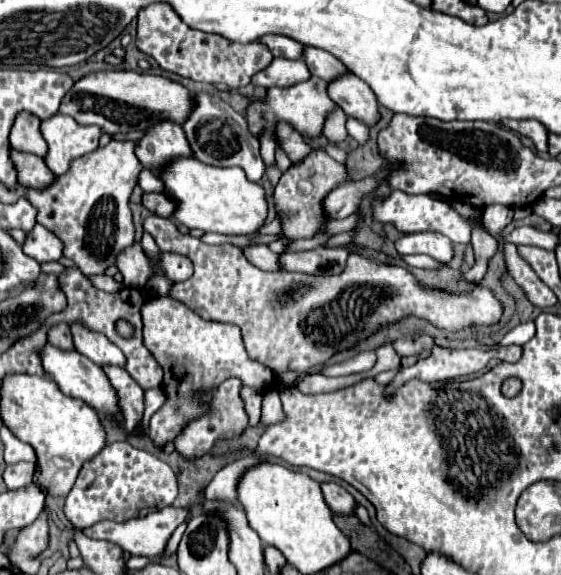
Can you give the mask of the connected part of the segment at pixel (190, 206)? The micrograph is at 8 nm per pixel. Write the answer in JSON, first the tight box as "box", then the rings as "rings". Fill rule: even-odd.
{"box":[157,158,267,234],"rings":[[[175,158],[157,172],[163,182],[165,196],[175,202],[173,220],[187,228],[217,234],[253,234],[267,218],[267,200],[263,186],[249,182],[241,168],[207,166],[197,158]]]}

